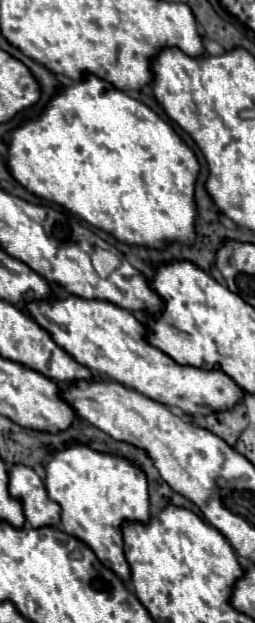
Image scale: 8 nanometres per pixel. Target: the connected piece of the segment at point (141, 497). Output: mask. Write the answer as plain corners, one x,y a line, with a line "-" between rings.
82,443
70,445
62,451
58,451
58,449
50,451
48,459
44,463
44,469
46,469
46,479
44,479
46,491
48,491
50,499
54,499
62,507
62,511
60,511
62,531
82,539
98,555
98,559
102,559
102,563
106,563
106,567
110,567
118,577
128,579
130,569
128,569
128,563
126,563
124,551
122,551
124,543
122,543
120,527
126,519
150,519
146,473
132,459
126,459
122,455
102,453
102,451
90,449
88,445
82,445

